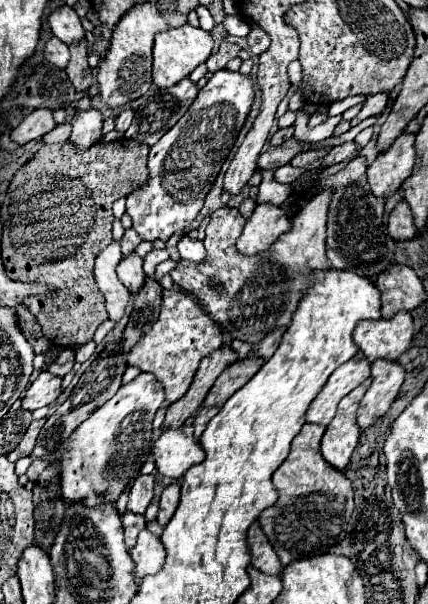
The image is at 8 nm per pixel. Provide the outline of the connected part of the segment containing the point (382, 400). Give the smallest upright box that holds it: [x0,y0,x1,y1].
[358,359,404,429]

